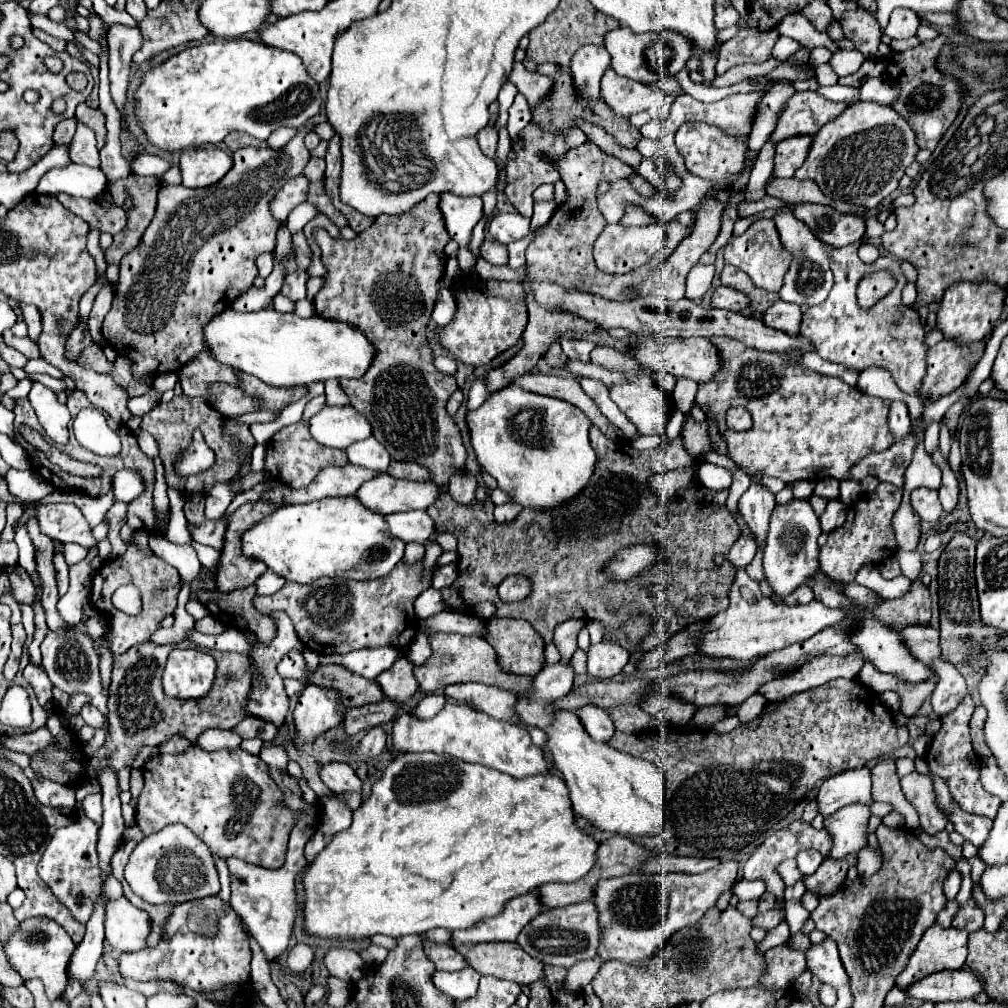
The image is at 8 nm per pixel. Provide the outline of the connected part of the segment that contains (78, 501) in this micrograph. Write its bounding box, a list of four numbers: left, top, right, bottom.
[40,488,114,528]

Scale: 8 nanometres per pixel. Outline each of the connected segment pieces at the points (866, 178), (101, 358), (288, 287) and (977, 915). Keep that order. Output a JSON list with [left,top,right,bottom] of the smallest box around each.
[[794,102,918,208],[78,342,114,374],[280,268,308,302],[952,900,984,932]]

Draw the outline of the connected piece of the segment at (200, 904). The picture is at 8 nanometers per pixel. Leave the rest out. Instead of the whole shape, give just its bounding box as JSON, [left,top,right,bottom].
[118,896,252,992]

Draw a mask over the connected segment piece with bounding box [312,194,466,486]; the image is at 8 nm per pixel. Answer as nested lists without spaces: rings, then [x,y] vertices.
[[[430,194],[412,210],[396,216],[378,216],[374,224],[360,232],[354,240],[332,238],[326,230],[314,228],[312,238],[322,250],[322,262],[326,266],[324,286],[314,296],[316,314],[328,320],[340,320],[356,326],[376,346],[376,358],[368,372],[358,380],[340,380],[342,390],[350,398],[350,404],[368,418],[372,424],[372,436],[390,452],[394,460],[418,462],[432,472],[432,480],[438,486],[446,486],[458,470],[466,470],[466,448],[454,420],[446,412],[446,400],[458,388],[456,378],[442,374],[434,366],[432,348],[428,346],[426,328],[432,318],[434,304],[440,298],[442,250],[450,236],[444,230],[444,220],[438,210],[438,196]]]

